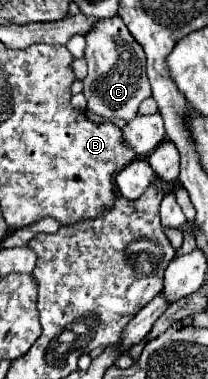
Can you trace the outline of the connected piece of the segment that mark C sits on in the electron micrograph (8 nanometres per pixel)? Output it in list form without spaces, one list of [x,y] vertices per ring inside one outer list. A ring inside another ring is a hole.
[[[121,16],[101,18],[85,34],[85,62],[89,64],[89,74],[83,80],[83,94],[87,98],[87,114],[99,114],[105,118],[133,120],[137,116],[139,104],[151,96],[151,86],[147,78],[147,58],[141,44],[129,34]]]

